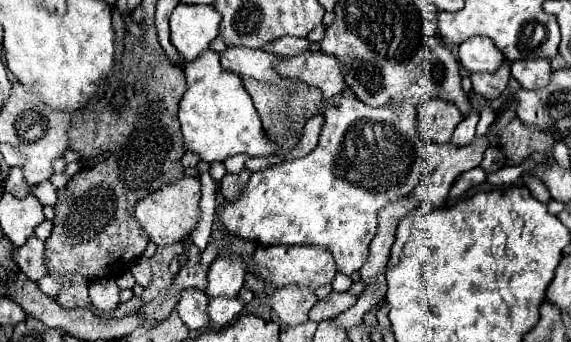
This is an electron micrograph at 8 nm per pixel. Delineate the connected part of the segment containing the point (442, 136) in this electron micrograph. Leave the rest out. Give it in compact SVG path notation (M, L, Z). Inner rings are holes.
M430 99L418 109L418 131L430 143L448 143L452 131L462 121L460 111L446 101Z

